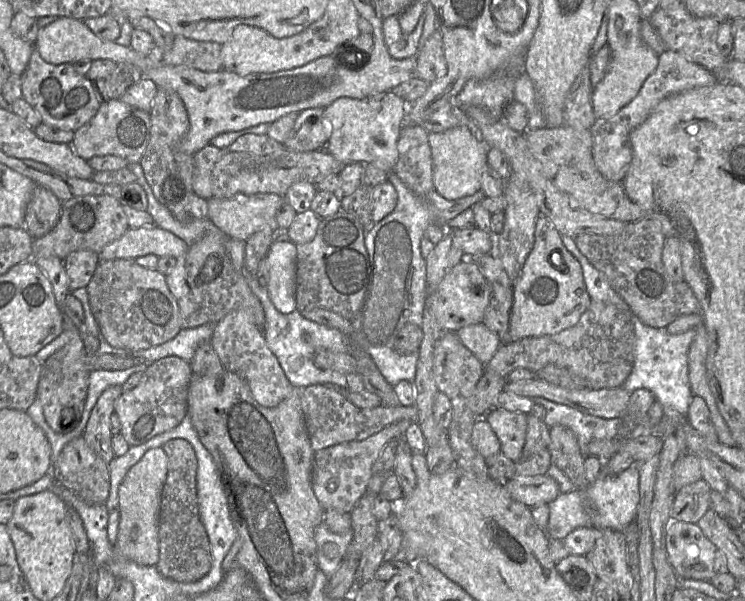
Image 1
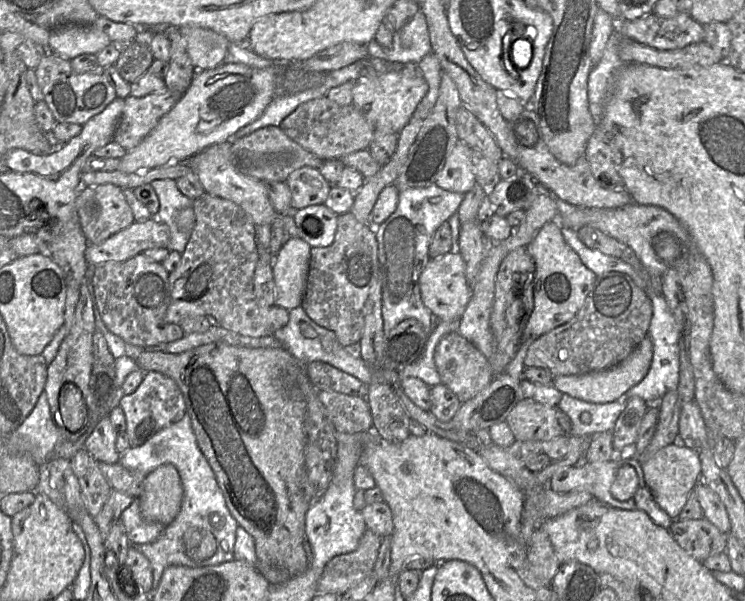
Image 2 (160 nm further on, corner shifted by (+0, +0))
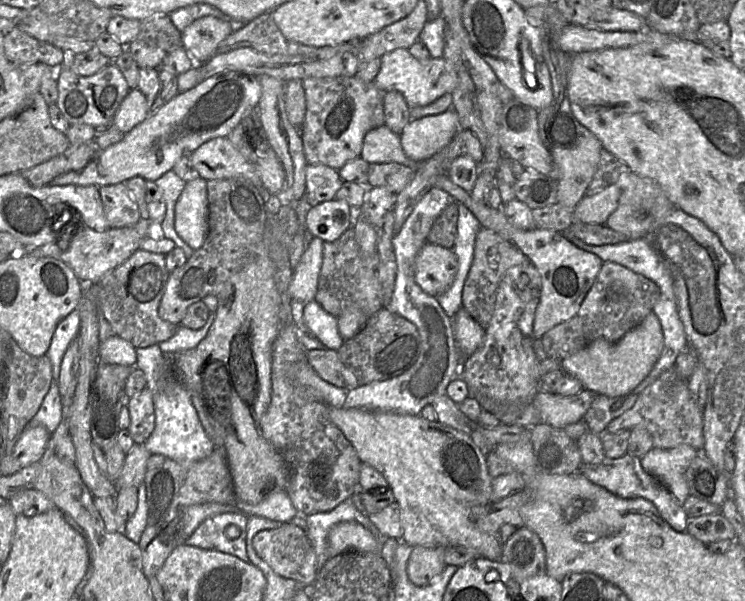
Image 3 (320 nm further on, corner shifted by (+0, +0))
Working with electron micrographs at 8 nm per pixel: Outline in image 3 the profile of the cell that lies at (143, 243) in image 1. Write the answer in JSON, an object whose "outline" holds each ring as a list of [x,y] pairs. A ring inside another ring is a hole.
{"outline":[[[141,221],[138,225],[108,228],[105,231],[83,227],[70,241],[59,242],[58,245],[45,244],[41,247],[25,249],[25,251],[37,257],[54,257],[61,260],[73,270],[83,284],[95,284],[140,249],[142,240],[147,237],[150,223],[151,221]]]}

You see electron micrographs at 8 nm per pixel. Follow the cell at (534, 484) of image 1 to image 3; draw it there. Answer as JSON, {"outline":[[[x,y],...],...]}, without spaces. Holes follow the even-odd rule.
{"outline":[[[630,454],[620,458],[605,458],[596,465],[583,465],[579,469],[583,475],[593,484],[601,486],[609,492],[624,499],[644,498],[652,502],[661,517],[677,532],[685,532],[688,525],[688,517],[683,505],[680,505],[672,493],[659,480],[647,473],[641,459]]]}

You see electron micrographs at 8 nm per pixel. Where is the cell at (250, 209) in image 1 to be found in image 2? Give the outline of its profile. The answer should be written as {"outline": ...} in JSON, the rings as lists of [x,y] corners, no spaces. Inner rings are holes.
{"outline":[[[224,141],[207,147],[191,158],[193,171],[205,192],[238,204],[250,215],[255,226],[272,225],[276,219],[280,218],[284,223],[284,231],[291,238],[298,238],[293,214],[278,214],[274,210],[268,196],[266,183],[238,172],[230,161],[230,149],[231,142]]]}

